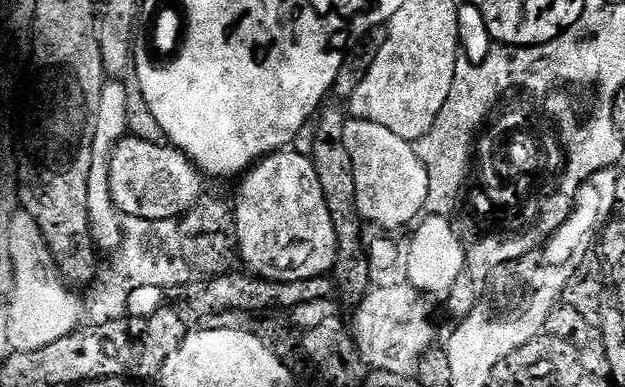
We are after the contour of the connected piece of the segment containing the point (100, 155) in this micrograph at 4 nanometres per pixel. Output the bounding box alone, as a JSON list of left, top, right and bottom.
[87,80,128,252]

